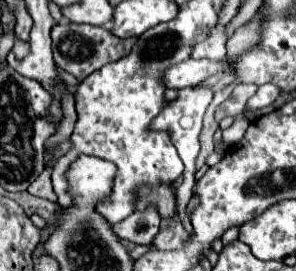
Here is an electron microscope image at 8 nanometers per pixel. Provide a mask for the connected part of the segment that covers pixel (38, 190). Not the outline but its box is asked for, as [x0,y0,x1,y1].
[27,166,57,202]

